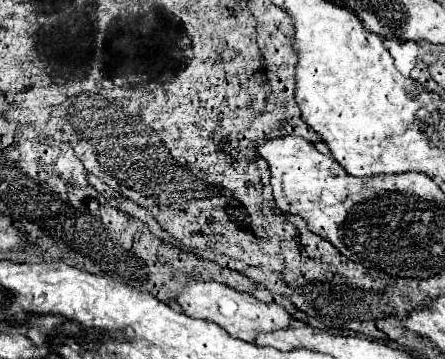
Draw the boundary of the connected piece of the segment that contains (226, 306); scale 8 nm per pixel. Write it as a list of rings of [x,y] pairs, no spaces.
[[[189,282],[185,286],[185,290],[181,292],[181,296],[177,298],[177,304],[181,306],[181,310],[187,316],[215,322],[223,330],[227,330],[227,334],[231,334],[233,338],[241,338],[245,342],[253,342],[261,332],[289,328],[293,322],[293,316],[283,306],[279,306],[275,302],[271,302],[271,304],[259,302],[251,294],[239,292],[235,288],[229,288],[229,286],[217,284],[217,282]]]

